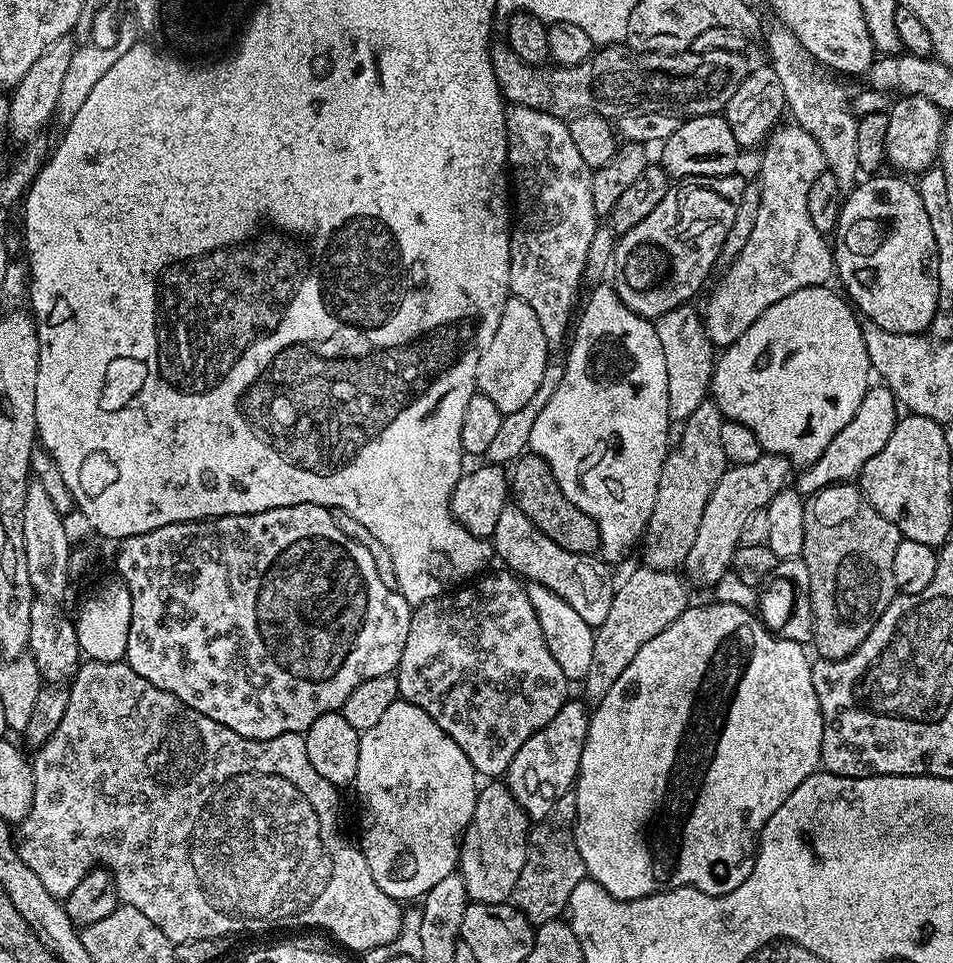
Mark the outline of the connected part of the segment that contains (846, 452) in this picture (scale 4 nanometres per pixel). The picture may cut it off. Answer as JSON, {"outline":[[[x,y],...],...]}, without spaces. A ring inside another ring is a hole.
{"outline":[[[887,386],[879,387],[869,387],[866,398],[862,398],[862,406],[858,406],[858,414],[854,414],[854,418],[850,418],[850,422],[846,422],[838,434],[834,434],[830,446],[822,450],[819,458],[801,471],[804,472],[798,485],[801,493],[811,494],[829,488],[831,484],[855,481],[863,472],[866,462],[870,462],[870,458],[874,458],[874,454],[878,454],[878,450],[890,442],[898,423],[898,401]]]}

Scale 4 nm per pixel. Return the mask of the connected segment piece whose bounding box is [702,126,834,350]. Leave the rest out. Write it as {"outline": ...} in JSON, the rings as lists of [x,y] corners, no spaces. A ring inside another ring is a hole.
{"outline":[[[799,126],[792,128],[781,127],[771,137],[768,149],[760,160],[760,205],[758,206],[758,218],[754,222],[754,230],[750,230],[750,238],[746,246],[742,246],[742,252],[734,258],[731,266],[723,269],[720,281],[716,289],[708,296],[708,305],[702,308],[702,319],[707,338],[717,349],[728,348],[774,302],[782,302],[786,294],[794,294],[794,290],[803,288],[818,288],[829,283],[828,279],[834,276],[834,252],[826,241],[825,233],[819,232],[810,222],[810,214],[806,206],[806,198],[810,198],[810,186],[814,186],[814,178],[818,178],[825,172],[822,150],[818,150],[818,142],[814,142],[812,135]]]}

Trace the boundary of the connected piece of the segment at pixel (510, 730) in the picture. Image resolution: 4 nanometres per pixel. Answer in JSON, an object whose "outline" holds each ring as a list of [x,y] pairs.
{"outline":[[[500,570],[497,576],[492,575],[485,575],[451,594],[436,596],[424,604],[415,605],[410,622],[410,634],[406,634],[406,646],[402,646],[400,665],[394,673],[400,691],[399,699],[426,710],[426,714],[430,714],[430,718],[434,718],[434,722],[438,722],[438,726],[442,726],[442,730],[446,730],[446,734],[454,738],[454,742],[458,742],[462,754],[470,758],[470,766],[474,766],[476,773],[481,777],[488,776],[484,778],[503,777],[507,773],[514,754],[522,750],[522,742],[526,742],[526,738],[542,730],[542,726],[546,726],[546,722],[550,722],[550,718],[554,718],[554,714],[558,714],[558,710],[562,710],[562,706],[570,698],[570,692],[568,692],[570,681],[566,678],[566,674],[562,674],[558,662],[554,662],[554,654],[550,654],[550,646],[546,646],[546,638],[542,638],[542,626],[538,622],[538,614],[528,597],[527,587],[507,570]]]}

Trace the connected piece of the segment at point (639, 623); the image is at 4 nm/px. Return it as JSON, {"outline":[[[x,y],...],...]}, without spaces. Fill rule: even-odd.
{"outline":[[[647,566],[639,567],[625,578],[621,588],[617,587],[613,591],[610,614],[606,614],[606,622],[595,629],[594,655],[590,661],[590,670],[582,682],[585,692],[583,695],[589,701],[592,699],[592,702],[599,702],[606,690],[610,690],[614,682],[618,682],[622,670],[626,670],[626,666],[634,662],[634,654],[638,654],[638,650],[642,650],[642,646],[646,646],[650,638],[662,634],[662,630],[670,626],[670,622],[677,620],[690,607],[689,585],[683,575],[659,572]]]}

